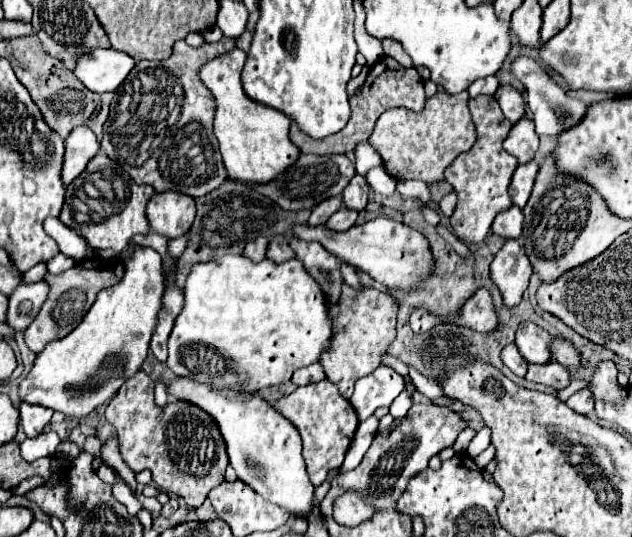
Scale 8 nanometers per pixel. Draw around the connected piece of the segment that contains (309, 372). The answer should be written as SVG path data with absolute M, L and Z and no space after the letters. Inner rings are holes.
M313 363L313 365L307 365L305 369L297 369L297 373L293 373L291 381L295 385L307 385L307 383L313 383L313 381L321 381L325 379L325 373L321 369L319 363Z

